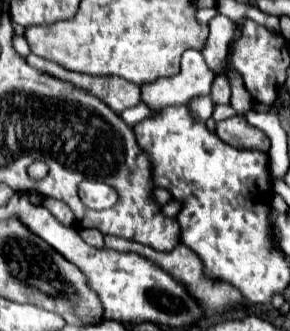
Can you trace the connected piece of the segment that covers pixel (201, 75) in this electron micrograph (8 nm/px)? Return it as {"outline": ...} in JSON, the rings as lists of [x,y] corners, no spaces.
{"outline":[[[188,50],[182,55],[179,74],[142,84],[142,102],[156,110],[168,104],[182,106],[198,96],[208,96],[212,80],[214,72],[206,66],[202,53]]]}

